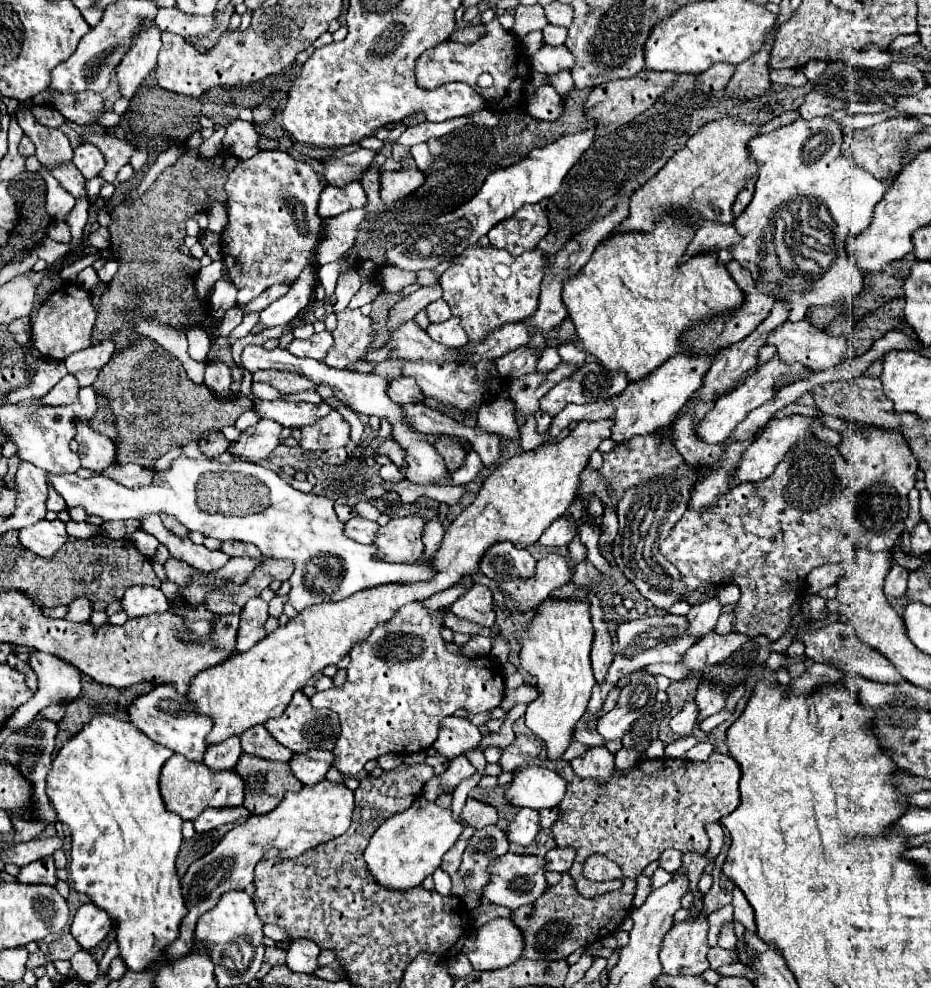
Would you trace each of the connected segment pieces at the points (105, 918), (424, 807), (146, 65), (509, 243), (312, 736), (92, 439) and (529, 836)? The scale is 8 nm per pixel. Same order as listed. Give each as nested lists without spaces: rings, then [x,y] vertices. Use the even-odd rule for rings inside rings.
[[[94,903],[80,905],[70,927],[74,939],[82,945],[82,949],[96,947],[108,935],[110,929],[112,929],[110,915],[104,909],[96,907]]]
[[[420,797],[418,801],[414,801],[412,807],[388,817],[376,829],[364,851],[364,859],[372,877],[380,885],[396,891],[410,889],[420,885],[428,875],[432,875],[440,867],[442,857],[454,847],[462,829],[464,825],[452,817],[450,807],[442,809],[434,801]]]
[[[148,23],[146,29],[134,37],[132,49],[124,55],[122,63],[116,67],[118,89],[124,99],[132,99],[136,91],[142,87],[144,79],[156,67],[156,57],[162,47],[160,33],[162,31],[156,25]]]
[[[534,203],[524,205],[524,209],[516,211],[510,219],[494,225],[494,229],[488,231],[488,239],[492,247],[506,249],[512,253],[512,257],[518,257],[524,251],[536,249],[536,245],[546,237],[548,231],[550,221],[544,209]]]
[[[296,691],[294,699],[290,701],[288,709],[272,721],[266,721],[266,729],[280,741],[284,747],[292,749],[294,753],[306,753],[310,749],[334,749],[336,737],[340,735],[340,719],[330,709],[314,709],[310,699],[304,695],[304,691]]]
[[[76,421],[76,433],[78,433],[78,445],[80,445],[80,459],[82,467],[92,471],[104,471],[114,463],[114,443],[98,433],[90,421]]]
[[[520,809],[520,813],[514,817],[514,821],[508,827],[508,837],[512,843],[518,845],[530,845],[536,835],[540,833],[540,813],[538,809]]]

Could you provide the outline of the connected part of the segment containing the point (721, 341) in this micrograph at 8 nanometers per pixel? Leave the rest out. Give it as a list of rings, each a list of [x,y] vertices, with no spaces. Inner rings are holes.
[[[734,259],[728,261],[726,269],[730,271],[730,275],[732,275],[732,279],[738,283],[738,287],[744,291],[746,301],[744,301],[744,305],[742,305],[736,313],[726,315],[726,317],[714,317],[714,319],[710,319],[710,321],[698,325],[698,327],[692,329],[690,333],[686,333],[686,343],[692,345],[694,349],[702,351],[702,353],[708,353],[708,355],[714,355],[718,349],[728,347],[728,345],[732,345],[732,343],[742,341],[744,337],[748,337],[748,335],[750,335],[750,333],[752,333],[752,331],[754,331],[754,329],[770,315],[770,309],[772,309],[772,305],[774,305],[774,301],[776,301],[774,297],[764,295],[764,293],[760,293],[760,291],[756,289],[750,271],[744,269],[738,261],[734,261]]]

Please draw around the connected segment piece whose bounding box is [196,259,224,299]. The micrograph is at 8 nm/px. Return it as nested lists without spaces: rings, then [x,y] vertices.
[[[218,259],[214,263],[210,263],[208,267],[202,267],[198,277],[196,277],[196,289],[198,289],[198,297],[206,299],[208,293],[212,291],[214,283],[224,275],[224,261]]]

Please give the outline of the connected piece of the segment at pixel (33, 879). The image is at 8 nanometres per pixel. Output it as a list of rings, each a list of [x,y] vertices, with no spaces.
[[[46,857],[40,861],[34,861],[32,865],[24,865],[20,869],[20,875],[16,877],[20,883],[46,883],[46,885],[56,885],[56,867],[54,859]]]

